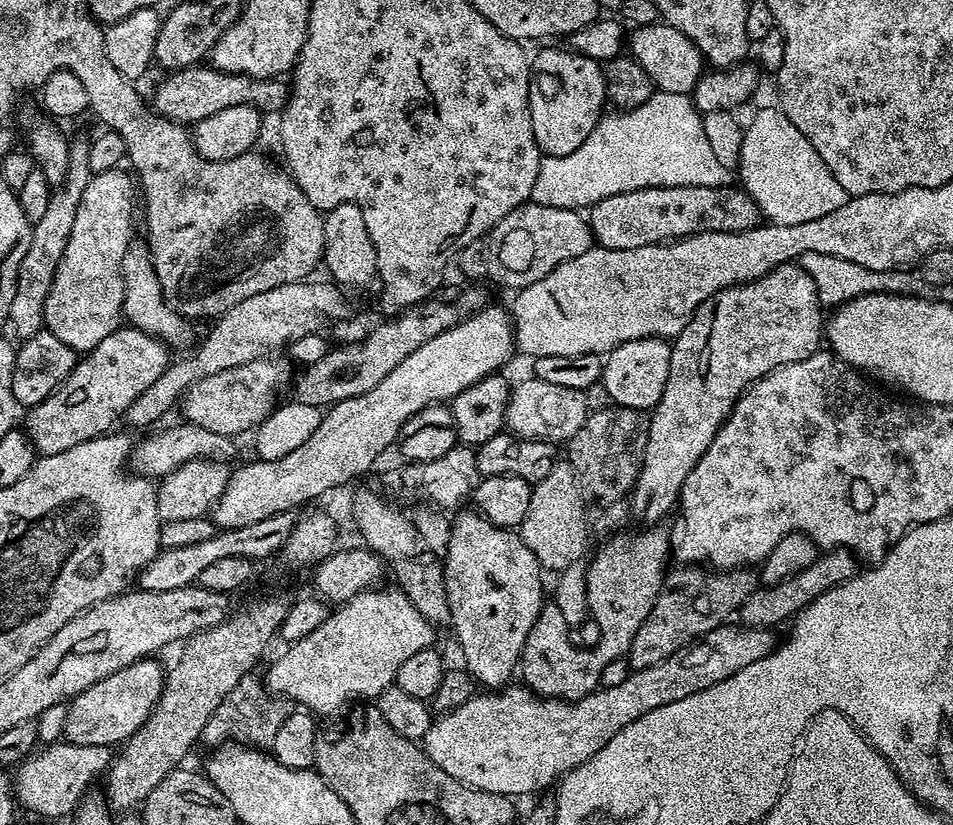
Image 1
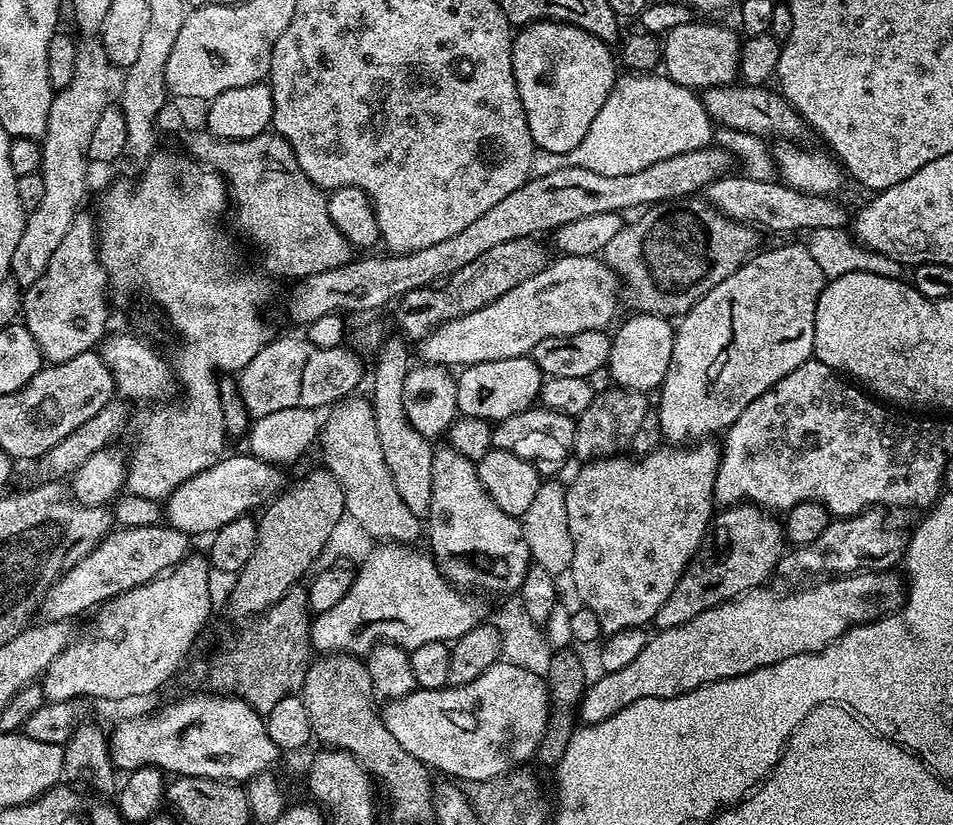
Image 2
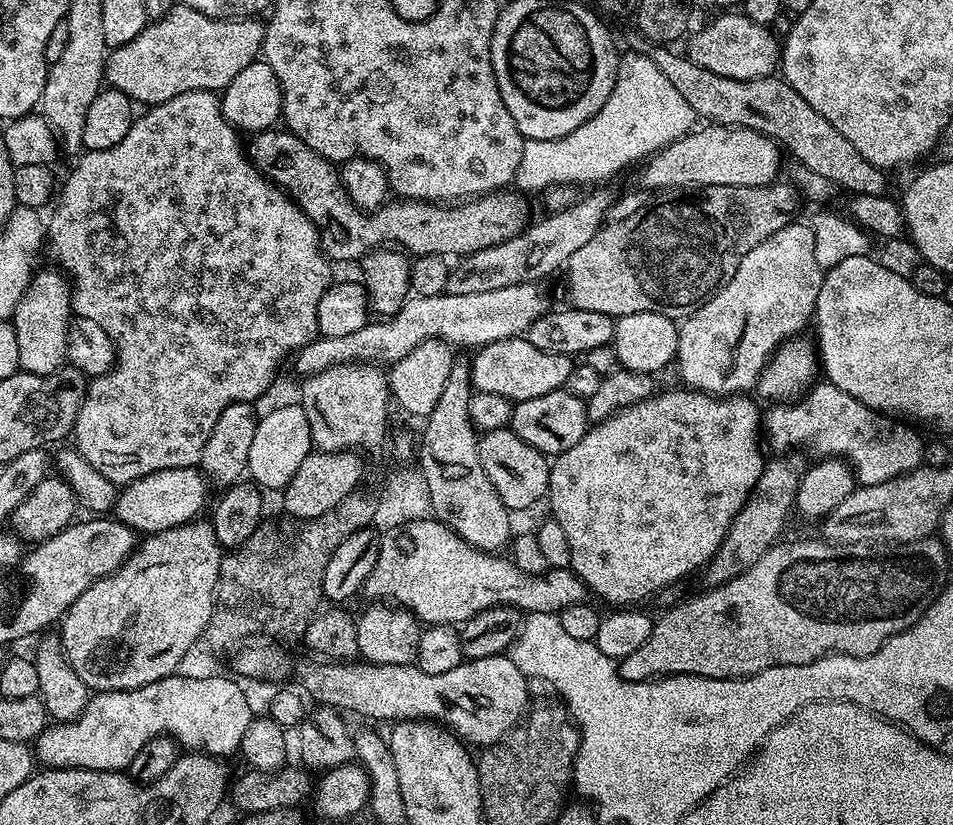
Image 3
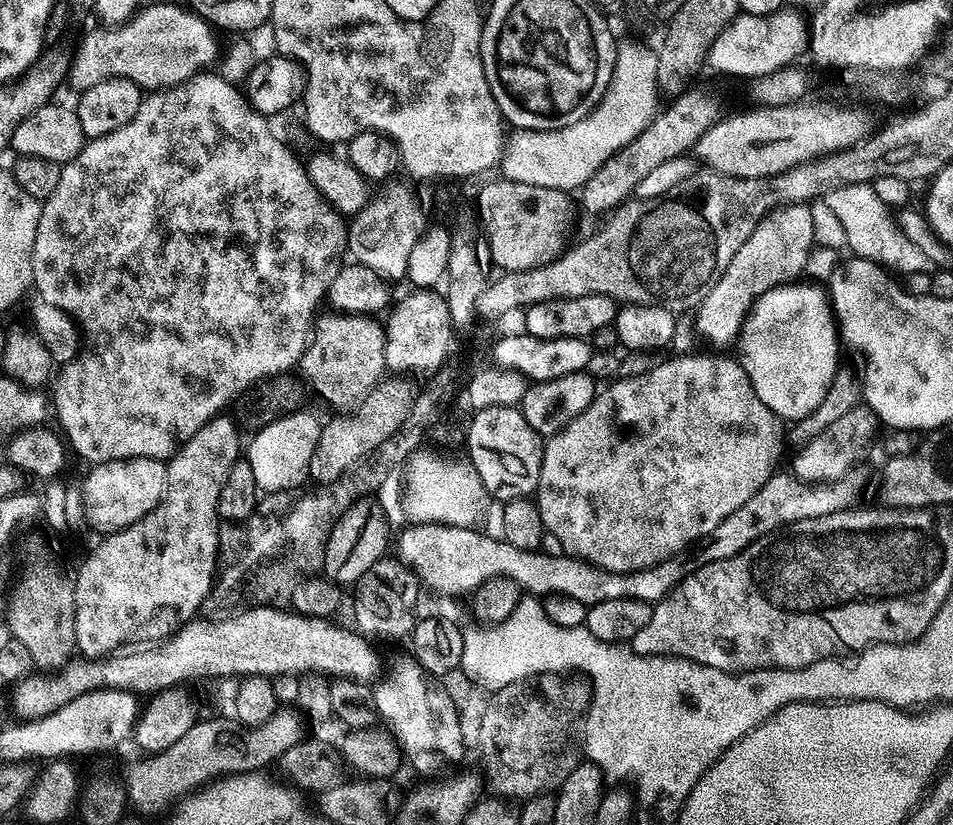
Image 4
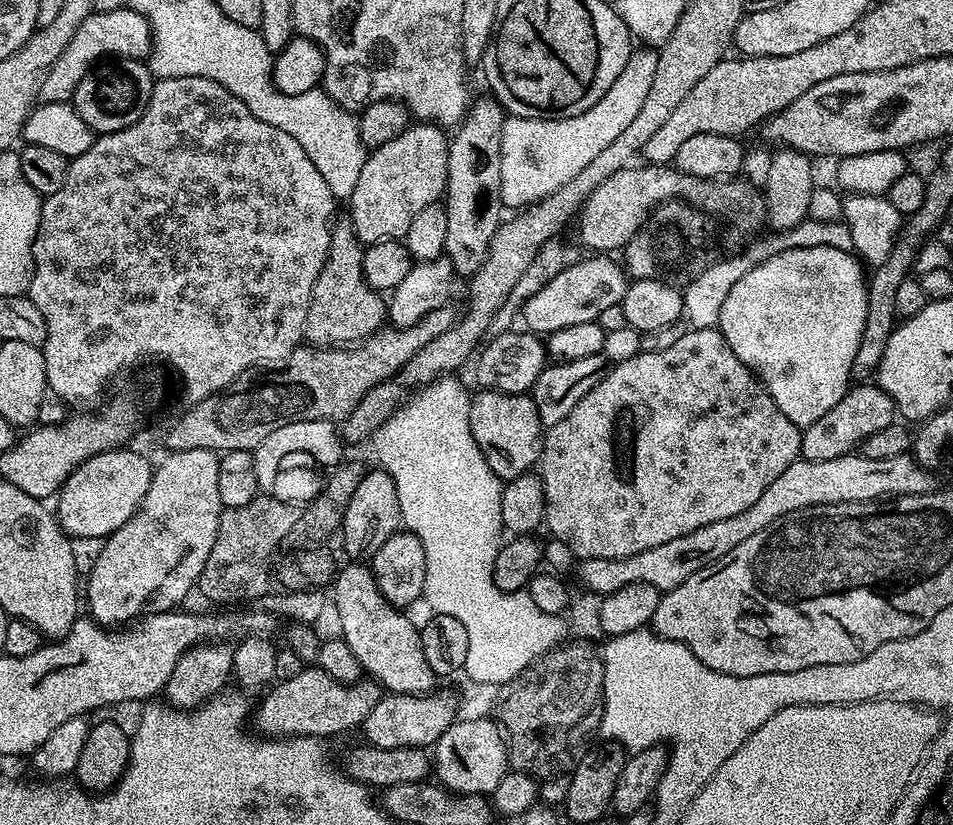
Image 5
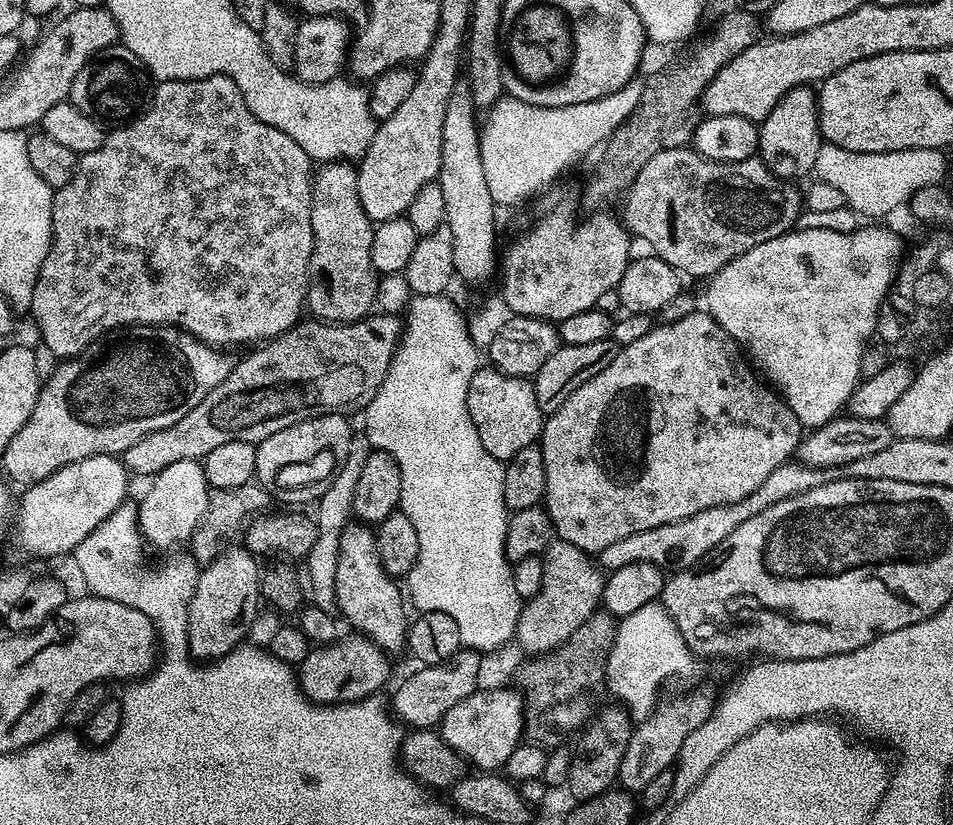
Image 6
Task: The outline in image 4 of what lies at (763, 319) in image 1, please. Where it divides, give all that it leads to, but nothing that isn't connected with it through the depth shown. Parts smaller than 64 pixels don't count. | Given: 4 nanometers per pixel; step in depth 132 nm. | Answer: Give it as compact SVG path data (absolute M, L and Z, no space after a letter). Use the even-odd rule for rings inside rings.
M781 204L773 208L754 226L754 234L742 242L742 250L734 254L730 266L726 266L726 274L710 290L710 294L700 303L695 315L695 329L712 344L728 344L737 339L740 327L744 324L744 317L752 310L757 298L766 294L771 288L779 288L781 284L795 281L809 264L809 253L814 247L814 231L811 210L808 204Z

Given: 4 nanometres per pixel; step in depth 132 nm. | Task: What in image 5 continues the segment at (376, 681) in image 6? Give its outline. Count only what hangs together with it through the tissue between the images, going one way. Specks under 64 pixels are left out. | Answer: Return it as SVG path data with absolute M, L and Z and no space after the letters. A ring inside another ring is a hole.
M305 666L302 674L297 674L294 678L286 678L273 683L271 687L263 693L264 701L260 704L260 709L255 709L254 720L261 728L263 735L268 738L287 738L290 736L314 736L317 738L329 738L328 736L340 736L343 732L348 732L351 728L359 729L364 720L378 706L382 695L379 684L371 679L361 679L360 683L351 686L337 684L321 668L315 666Z

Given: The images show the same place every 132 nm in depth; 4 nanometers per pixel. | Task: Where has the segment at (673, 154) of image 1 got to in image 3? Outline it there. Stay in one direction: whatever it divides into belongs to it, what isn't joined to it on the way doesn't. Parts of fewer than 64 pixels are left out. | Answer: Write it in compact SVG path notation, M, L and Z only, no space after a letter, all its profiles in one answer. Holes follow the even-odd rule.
M640 52L623 53L620 56L620 65L616 71L614 90L610 90L610 98L602 102L602 110L594 114L578 130L566 134L562 138L553 140L525 140L522 150L522 162L518 162L518 170L514 181L517 189L525 193L543 193L545 190L555 188L558 184L592 184L595 180L608 180L615 172L623 170L627 164L643 161L660 151L668 144L674 143L678 138L693 131L698 117L692 112L689 103L674 90L674 85L662 74L659 67L652 61L651 55Z

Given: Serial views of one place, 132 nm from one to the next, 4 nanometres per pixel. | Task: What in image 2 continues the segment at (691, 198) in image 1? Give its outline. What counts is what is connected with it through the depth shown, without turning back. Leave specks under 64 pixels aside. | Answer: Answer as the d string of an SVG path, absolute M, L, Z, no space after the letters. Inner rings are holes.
M743 174L722 176L708 185L706 199L722 214L760 230L769 228L772 232L796 232L805 228L805 233L811 234L823 229L847 229L850 224L850 212L848 216L847 210L836 201L838 199L831 195L800 192L775 179L756 181Z

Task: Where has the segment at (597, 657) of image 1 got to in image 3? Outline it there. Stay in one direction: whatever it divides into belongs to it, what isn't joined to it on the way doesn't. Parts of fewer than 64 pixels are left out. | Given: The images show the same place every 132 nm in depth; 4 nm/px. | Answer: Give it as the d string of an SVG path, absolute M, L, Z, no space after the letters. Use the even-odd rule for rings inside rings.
M660 390L657 391L655 396L646 398L642 402L638 402L634 406L626 406L622 410L618 410L613 416L607 416L605 420L593 423L589 427L588 433L577 442L575 446L570 446L570 450L566 450L561 456L555 457L551 461L550 471L548 473L548 495L546 497L546 504L552 507L550 512L551 519L556 520L558 526L562 528L566 539L570 546L570 568L571 571L576 573L576 576L580 581L584 583L585 588L588 589L589 593L593 597L601 596L606 603L612 604L608 606L640 606L643 600L648 600L655 597L664 588L671 588L679 585L679 580L683 576L688 576L692 571L703 569L705 563L711 560L712 555L718 550L718 546L724 540L724 537L728 534L728 528L734 522L734 518L738 514L738 510L744 508L745 502L748 501L749 494L754 490L754 486L758 482L758 478L764 473L764 466L766 463L766 456L760 453L760 444L756 439L761 439L762 436L762 412L761 409L756 409L756 404L751 400L751 395L748 394L737 394L735 396L710 396L706 392L693 392L691 390L683 390L684 392L678 392L679 390Z

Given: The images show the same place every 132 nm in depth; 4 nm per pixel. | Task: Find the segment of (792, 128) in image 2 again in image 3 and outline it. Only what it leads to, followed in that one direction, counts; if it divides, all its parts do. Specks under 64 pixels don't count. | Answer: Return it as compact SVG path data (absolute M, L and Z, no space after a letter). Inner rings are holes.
M653 45L652 61L674 85L674 90L689 103L695 115L705 123L726 125L731 128L752 129L776 141L820 180L830 181L835 187L846 189L851 195L885 195L887 173L875 168L822 114L792 86L777 75L760 79L730 79L715 75L698 66L687 55L678 55L665 45Z

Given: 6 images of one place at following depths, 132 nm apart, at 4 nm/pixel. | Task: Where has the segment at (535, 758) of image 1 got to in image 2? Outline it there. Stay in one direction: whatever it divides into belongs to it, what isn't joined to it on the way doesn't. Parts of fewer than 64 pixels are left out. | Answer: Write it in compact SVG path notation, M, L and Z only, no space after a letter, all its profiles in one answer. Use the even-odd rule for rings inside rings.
M861 570L813 584L813 588L785 596L771 592L768 586L751 588L733 600L702 610L682 626L659 629L657 636L649 635L642 654L630 666L603 673L601 680L593 679L587 685L578 707L579 719L584 724L597 724L642 698L674 698L698 686L750 674L786 658L820 652L841 639L849 628L900 611L906 599L905 577L896 570ZM497 662L490 666L474 682L457 684L447 688L417 688L415 692L398 696L383 705L382 715L386 730L394 734L394 739L401 744L406 754L414 754L429 770L436 768L445 772L445 777L457 781L494 780L505 775L513 767L512 763L519 754L524 760L532 760L537 755L537 748L547 730L549 714L548 687L541 677L519 666Z

